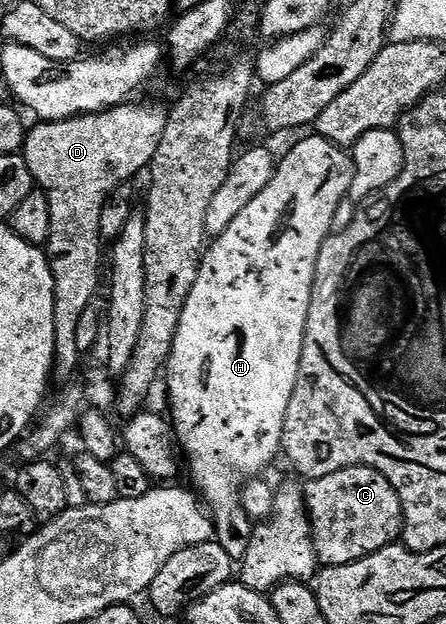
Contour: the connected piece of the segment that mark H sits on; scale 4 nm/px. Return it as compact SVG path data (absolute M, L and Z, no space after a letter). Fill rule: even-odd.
M309 134L305 140L300 140L276 165L274 178L270 178L270 186L226 226L221 236L215 237L207 245L204 258L200 262L198 278L194 282L194 290L186 298L186 306L182 310L182 318L178 322L178 330L174 338L174 346L170 358L166 361L166 380L168 376L168 400L172 403L170 419L176 430L176 439L183 455L186 457L186 468L192 471L192 480L195 491L202 497L203 503L210 509L212 523L214 525L214 540L223 546L226 554L233 558L243 558L246 554L246 546L250 546L250 538L254 521L248 517L242 502L241 493L249 480L259 477L260 472L272 459L282 452L284 442L284 423L286 422L286 410L290 406L290 398L294 394L294 386L298 382L298 366L302 362L302 346L306 334L306 322L310 314L310 302L312 301L312 287L316 281L316 263L318 254L322 250L325 240L332 231L334 222L334 210L338 210L338 202L346 199L350 190L350 182L354 182L354 162L351 151L347 148L339 148L334 142L326 138Z

